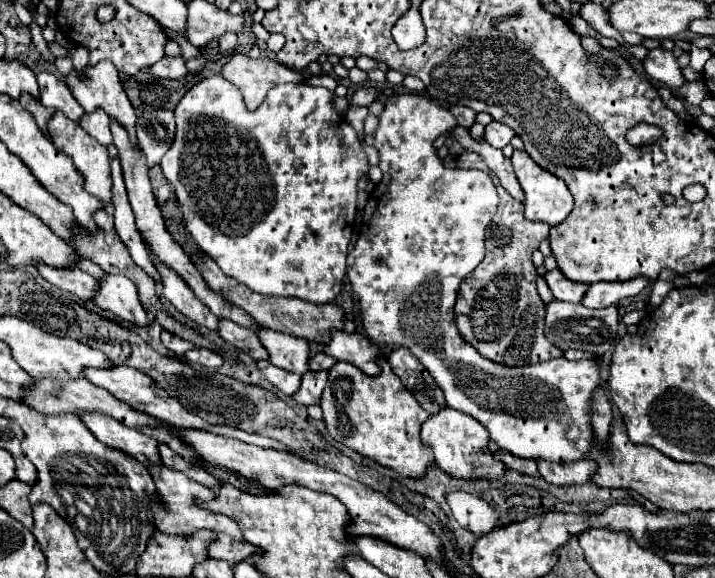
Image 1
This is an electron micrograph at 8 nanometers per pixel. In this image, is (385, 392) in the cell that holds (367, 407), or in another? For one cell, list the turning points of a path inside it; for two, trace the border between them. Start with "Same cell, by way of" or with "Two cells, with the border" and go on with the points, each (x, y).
Same cell, by way of (385, 409)

